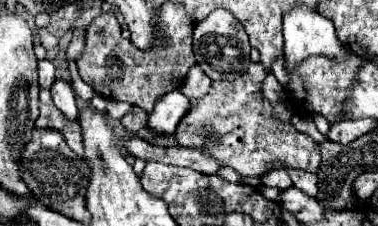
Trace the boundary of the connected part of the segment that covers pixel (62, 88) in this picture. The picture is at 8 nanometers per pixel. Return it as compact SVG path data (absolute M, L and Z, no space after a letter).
M57 79L51 87L51 95L53 95L53 103L55 107L69 119L69 121L75 121L79 117L79 109L77 109L77 103L75 103L75 93L71 89L71 85L65 81L65 79Z

